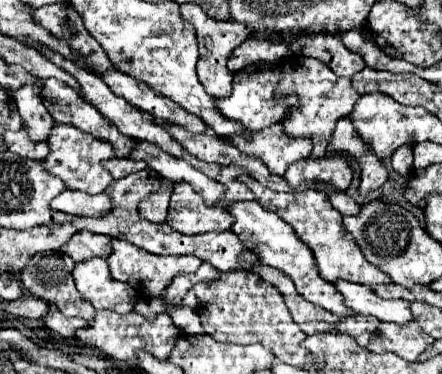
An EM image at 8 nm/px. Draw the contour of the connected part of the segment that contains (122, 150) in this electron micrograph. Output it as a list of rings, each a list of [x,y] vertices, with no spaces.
[[[44,79],[44,87],[42,87],[42,101],[44,101],[44,107],[48,109],[48,113],[52,115],[52,119],[56,123],[70,123],[74,127],[78,127],[80,131],[84,133],[90,133],[94,135],[96,139],[104,139],[108,143],[112,143],[114,151],[116,151],[116,157],[128,157],[130,153],[130,147],[134,147],[134,141],[126,135],[122,135],[108,119],[104,119],[92,105],[88,105],[78,91],[74,91],[72,87],[68,87],[66,83],[58,81],[58,79]]]

